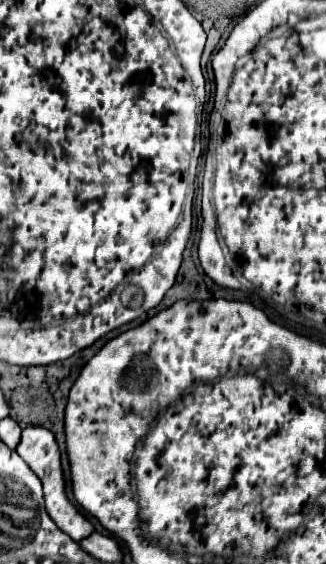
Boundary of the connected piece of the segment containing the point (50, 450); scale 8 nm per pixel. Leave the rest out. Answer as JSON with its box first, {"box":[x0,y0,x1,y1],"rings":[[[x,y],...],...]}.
{"box":[16,427,94,541],"rings":[[[26,427],[22,429],[22,439],[16,447],[18,455],[26,461],[26,465],[40,477],[42,485],[44,485],[44,499],[46,499],[46,511],[52,517],[52,521],[64,531],[68,533],[74,541],[80,541],[84,535],[92,533],[94,527],[92,523],[88,523],[88,519],[68,501],[66,491],[64,491],[64,477],[62,477],[62,467],[60,467],[60,451],[56,445],[54,435],[44,429],[44,427]]]}

